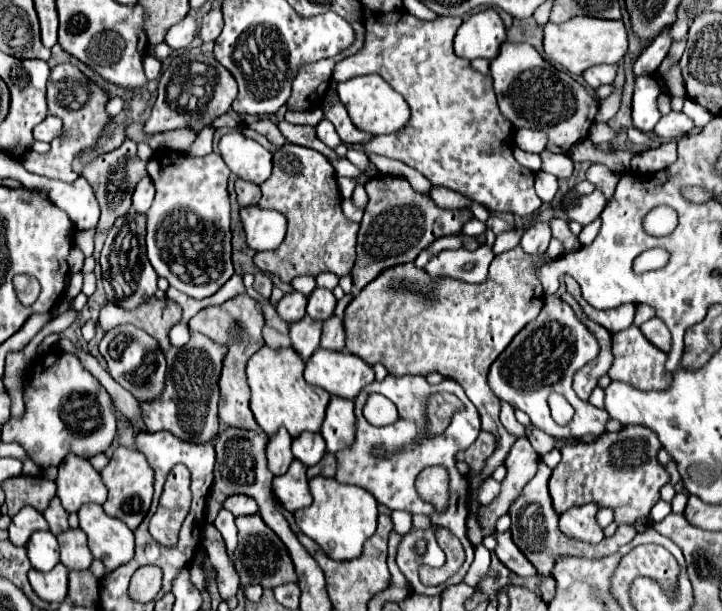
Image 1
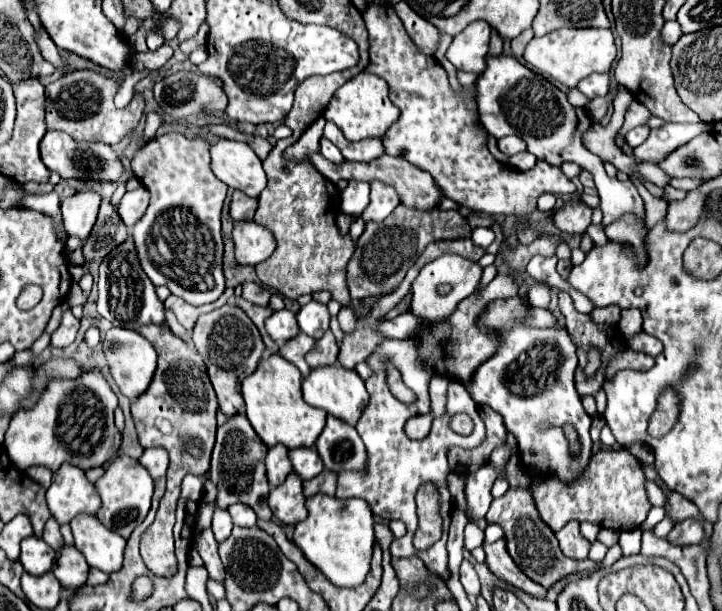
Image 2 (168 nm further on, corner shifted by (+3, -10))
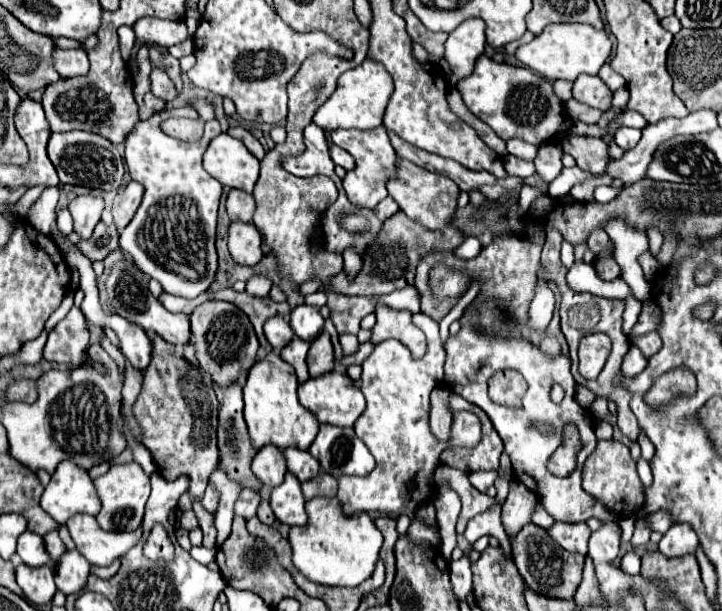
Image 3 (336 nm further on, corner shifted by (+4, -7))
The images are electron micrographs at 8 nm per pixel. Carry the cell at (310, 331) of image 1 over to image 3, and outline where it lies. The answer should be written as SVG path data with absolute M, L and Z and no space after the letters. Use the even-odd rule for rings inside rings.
M294 337L284 349L282 349L282 359L286 363L290 363L294 369L296 369L296 375L298 375L298 383L304 383L310 375L308 375L308 367L306 367L306 353L308 353L308 347L310 343Z

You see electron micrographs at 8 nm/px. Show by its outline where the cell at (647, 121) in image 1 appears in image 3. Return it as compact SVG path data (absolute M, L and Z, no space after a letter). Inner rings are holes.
M622 127L616 131L614 135L614 141L616 145L620 145L622 149L632 149L638 141L640 141L640 129L628 129L628 127Z

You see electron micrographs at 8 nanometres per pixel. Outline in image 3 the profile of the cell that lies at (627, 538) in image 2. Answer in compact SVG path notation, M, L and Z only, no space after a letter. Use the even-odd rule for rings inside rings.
M636 551L624 553L624 557L622 557L622 561L620 561L620 567L622 567L626 573L630 573L630 575L638 573L638 571L640 571L640 557L638 557L638 553L636 553Z

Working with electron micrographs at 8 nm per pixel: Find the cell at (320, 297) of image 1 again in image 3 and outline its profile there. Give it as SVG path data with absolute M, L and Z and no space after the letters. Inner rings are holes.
M298 305L290 315L290 325L296 337L304 341L314 341L314 337L318 337L324 327L324 317L314 305Z

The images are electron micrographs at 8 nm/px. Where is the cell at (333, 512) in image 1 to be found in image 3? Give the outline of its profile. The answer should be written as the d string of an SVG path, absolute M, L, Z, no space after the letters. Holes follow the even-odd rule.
M314 497L306 501L308 523L302 527L290 527L288 541L292 545L292 563L314 583L356 587L366 581L378 561L378 551L382 547L382 533L368 517L368 513L344 515L342 503L332 497Z

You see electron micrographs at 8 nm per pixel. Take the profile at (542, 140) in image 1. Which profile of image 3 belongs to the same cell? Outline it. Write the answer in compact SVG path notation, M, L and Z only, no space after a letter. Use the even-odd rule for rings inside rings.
M506 155L504 157L504 165L506 165L506 171L508 175L516 175L516 177L532 177L536 173L536 167L532 161L524 161L524 159L518 159L514 155Z

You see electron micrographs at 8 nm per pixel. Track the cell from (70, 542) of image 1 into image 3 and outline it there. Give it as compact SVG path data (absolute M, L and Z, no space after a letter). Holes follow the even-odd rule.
M74 549L66 551L62 559L54 567L56 573L56 587L64 593L80 593L86 587L88 575L90 575L90 563Z

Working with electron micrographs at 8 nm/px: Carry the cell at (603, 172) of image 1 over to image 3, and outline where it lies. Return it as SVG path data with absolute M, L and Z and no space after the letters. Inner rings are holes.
M568 137L568 141L562 141L564 153L572 155L576 159L576 165L586 173L604 173L606 165L610 161L608 155L608 143L596 137Z

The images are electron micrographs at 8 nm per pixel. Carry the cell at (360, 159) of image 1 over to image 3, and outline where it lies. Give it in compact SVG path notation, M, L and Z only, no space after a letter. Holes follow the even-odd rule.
M388 195L386 199L382 199L376 207L374 207L374 215L380 219L380 221L386 221L388 217L392 217L396 211L398 211L398 203Z

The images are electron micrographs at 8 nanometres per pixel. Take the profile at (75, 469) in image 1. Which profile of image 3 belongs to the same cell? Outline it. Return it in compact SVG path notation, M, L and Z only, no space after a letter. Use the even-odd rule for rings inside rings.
M70 461L58 465L42 493L40 505L56 523L66 523L76 513L98 515L100 511L100 499L92 479L82 467Z

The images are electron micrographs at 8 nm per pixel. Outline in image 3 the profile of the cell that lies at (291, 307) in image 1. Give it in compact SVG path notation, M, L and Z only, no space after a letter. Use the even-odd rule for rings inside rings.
M270 317L270 321L266 321L264 325L264 335L270 341L270 345L274 347L274 351L282 351L286 343L292 341L294 331L290 327L290 323L286 321L286 317Z

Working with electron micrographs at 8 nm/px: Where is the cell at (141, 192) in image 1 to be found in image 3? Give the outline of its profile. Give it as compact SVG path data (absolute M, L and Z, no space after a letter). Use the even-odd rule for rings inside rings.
M130 181L126 189L116 195L114 205L112 205L112 215L114 215L114 223L118 231L122 231L132 221L136 209L142 203L142 197L144 197L144 187L136 181Z

